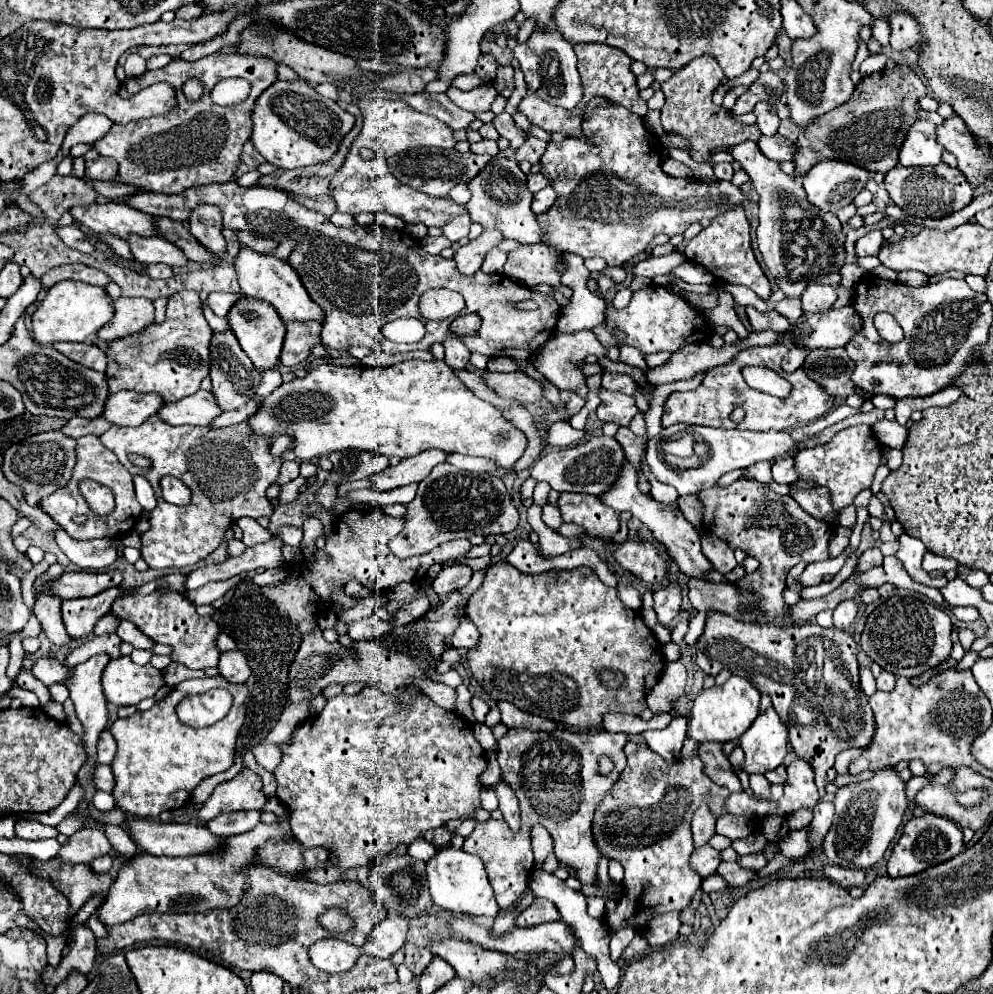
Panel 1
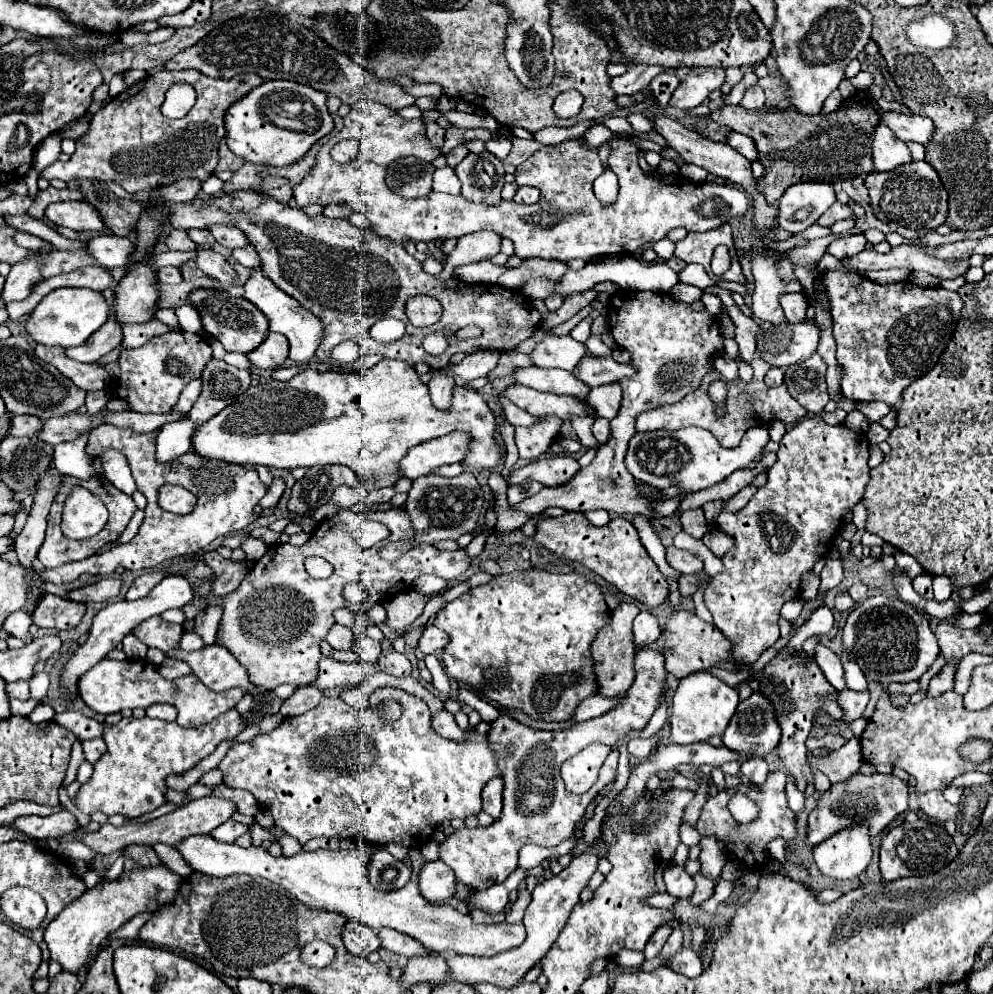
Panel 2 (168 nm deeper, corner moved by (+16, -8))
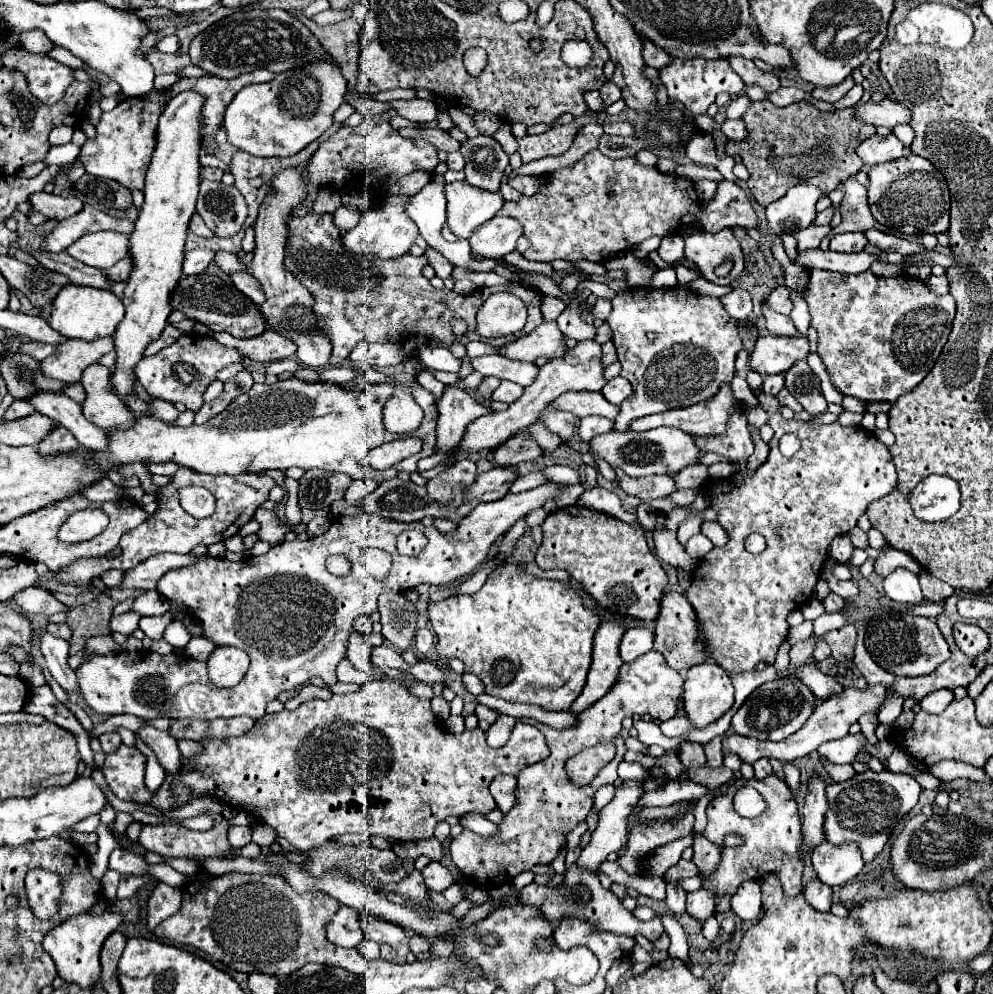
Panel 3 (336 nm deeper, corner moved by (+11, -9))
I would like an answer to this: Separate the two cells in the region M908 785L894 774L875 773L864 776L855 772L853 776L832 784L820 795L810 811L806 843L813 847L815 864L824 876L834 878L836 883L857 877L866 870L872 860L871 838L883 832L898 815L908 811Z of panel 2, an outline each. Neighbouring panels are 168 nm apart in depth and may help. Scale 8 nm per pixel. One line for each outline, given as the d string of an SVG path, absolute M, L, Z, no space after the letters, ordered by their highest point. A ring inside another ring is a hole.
M856 771L853 776L844 782L832 784L820 795L807 818L806 843L815 847L841 830L859 825L865 825L868 828L869 837L874 838L883 832L884 828L887 828L898 815L908 811L908 790L906 782L894 774L885 776L885 774L875 773L864 776Z
M865 825L846 828L813 847L813 860L815 860L815 864L818 864L820 872L822 872L824 876L834 878L836 883L839 883L840 880L848 883L850 882L848 878L854 878L856 881L857 877L860 876L871 863L870 860L872 860L873 854L870 843L871 838L868 834L868 828Z

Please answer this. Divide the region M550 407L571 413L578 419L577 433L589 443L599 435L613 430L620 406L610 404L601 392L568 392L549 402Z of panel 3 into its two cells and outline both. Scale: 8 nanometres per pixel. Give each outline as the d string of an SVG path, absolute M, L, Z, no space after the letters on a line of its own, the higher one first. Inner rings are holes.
M601 392L562 393L557 399L550 401L549 406L573 414L578 421L590 416L614 420L620 410L620 406L606 401Z
M590 416L579 420L577 433L583 441L589 443L590 439L613 430L613 427L614 420L609 420L601 416Z

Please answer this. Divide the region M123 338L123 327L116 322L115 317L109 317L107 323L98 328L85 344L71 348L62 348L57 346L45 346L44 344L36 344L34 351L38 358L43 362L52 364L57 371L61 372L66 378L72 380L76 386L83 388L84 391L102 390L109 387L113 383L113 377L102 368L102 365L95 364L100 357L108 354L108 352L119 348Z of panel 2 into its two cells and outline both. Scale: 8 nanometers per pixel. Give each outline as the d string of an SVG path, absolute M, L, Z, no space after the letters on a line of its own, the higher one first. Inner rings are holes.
M109 317L107 323L98 328L85 344L66 348L65 354L71 360L84 364L96 363L100 357L119 348L123 338L123 327L115 317Z
M36 344L34 351L38 358L55 366L57 371L84 391L102 390L113 383L113 377L102 368L102 365L75 362L66 356L65 348Z

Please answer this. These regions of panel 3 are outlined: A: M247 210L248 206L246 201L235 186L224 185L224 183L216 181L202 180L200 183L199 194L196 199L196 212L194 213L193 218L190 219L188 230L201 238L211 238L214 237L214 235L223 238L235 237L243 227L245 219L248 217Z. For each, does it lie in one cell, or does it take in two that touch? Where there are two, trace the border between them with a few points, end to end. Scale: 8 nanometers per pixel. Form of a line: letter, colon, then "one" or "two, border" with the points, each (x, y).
A: two, border (197, 212), (204, 224), (214, 234)

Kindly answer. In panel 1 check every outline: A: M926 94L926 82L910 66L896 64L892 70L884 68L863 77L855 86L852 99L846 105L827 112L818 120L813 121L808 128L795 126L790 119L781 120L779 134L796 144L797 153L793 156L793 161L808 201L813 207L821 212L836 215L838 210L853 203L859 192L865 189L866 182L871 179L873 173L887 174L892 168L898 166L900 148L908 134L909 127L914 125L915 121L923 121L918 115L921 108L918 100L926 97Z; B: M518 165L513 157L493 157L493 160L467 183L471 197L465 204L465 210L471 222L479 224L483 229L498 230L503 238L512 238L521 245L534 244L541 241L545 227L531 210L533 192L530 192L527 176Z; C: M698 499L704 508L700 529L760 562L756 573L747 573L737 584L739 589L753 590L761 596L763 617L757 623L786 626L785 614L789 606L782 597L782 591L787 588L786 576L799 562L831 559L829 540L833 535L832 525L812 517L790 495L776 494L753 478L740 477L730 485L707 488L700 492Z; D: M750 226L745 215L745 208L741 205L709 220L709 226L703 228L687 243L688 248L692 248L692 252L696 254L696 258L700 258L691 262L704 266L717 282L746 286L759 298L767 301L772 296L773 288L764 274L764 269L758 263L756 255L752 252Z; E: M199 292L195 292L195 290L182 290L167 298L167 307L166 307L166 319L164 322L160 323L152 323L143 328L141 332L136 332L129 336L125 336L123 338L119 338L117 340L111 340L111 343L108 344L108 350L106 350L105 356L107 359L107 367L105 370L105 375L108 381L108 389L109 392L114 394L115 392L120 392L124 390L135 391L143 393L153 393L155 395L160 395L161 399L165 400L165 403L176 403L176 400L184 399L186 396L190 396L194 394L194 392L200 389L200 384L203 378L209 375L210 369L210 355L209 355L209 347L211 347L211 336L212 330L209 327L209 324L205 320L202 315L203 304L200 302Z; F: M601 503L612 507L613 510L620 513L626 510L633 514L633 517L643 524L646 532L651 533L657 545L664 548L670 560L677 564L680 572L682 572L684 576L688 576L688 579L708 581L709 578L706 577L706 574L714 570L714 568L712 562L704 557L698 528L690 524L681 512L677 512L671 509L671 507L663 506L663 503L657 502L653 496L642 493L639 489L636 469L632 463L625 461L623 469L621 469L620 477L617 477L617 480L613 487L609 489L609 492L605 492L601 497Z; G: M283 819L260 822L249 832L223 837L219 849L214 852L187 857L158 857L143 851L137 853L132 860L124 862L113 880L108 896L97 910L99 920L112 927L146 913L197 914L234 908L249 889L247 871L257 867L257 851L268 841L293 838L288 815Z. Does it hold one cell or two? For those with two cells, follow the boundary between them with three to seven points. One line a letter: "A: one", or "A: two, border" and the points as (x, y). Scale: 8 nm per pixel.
A: two, border (871, 174), (864, 167), (850, 161), (839, 158), (825, 158), (817, 162), (800, 178)
B: one
C: one
D: one
E: one
F: one
G: one

